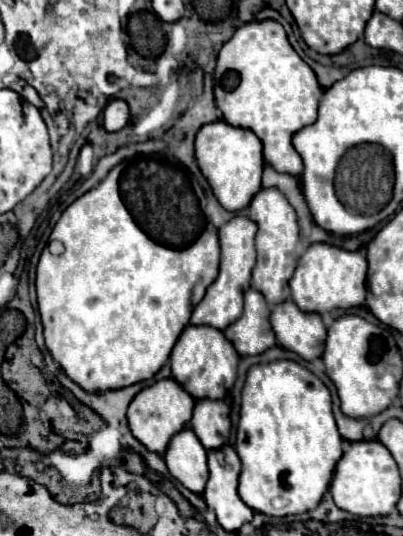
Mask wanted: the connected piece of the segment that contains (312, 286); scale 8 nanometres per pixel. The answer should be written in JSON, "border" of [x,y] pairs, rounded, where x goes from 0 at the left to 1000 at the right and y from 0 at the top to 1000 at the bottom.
{"border":[[[782,451],[742,481],[737,504],[717,526],[727,563],[747,578],[767,578],[767,582],[787,582],[787,586],[821,582],[831,575],[896,571],[906,563],[906,549],[911,549],[906,511],[911,511],[911,481],[896,466],[866,470],[841,459]]]}

